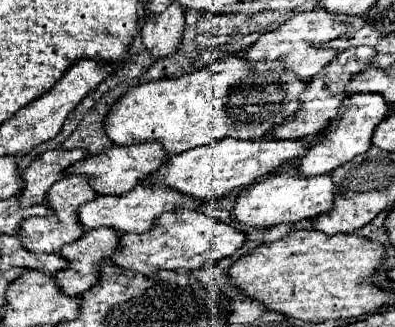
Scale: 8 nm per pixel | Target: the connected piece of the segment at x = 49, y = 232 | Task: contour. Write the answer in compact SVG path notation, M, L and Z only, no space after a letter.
M69 175L69 177L63 177L57 183L53 183L51 191L47 193L47 199L45 199L45 205L51 207L51 215L49 217L31 217L19 225L17 237L21 239L23 249L33 251L33 253L57 253L63 245L77 241L83 235L77 209L79 209L79 205L83 205L95 197L97 197L95 191L89 187L87 177L83 177L83 175Z

